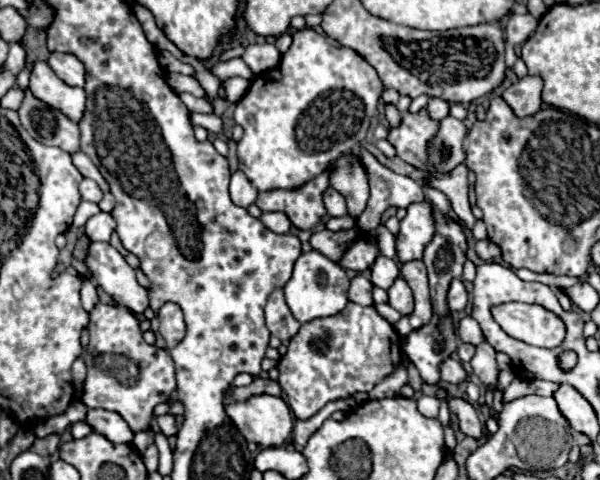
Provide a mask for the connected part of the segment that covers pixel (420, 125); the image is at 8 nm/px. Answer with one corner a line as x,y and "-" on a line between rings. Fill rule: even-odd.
422,107
416,115
404,113
402,125
390,129
388,141
396,147
398,157
420,171
428,171
430,175
438,175
434,165
428,159
428,141
438,133
438,121
426,115
426,107

